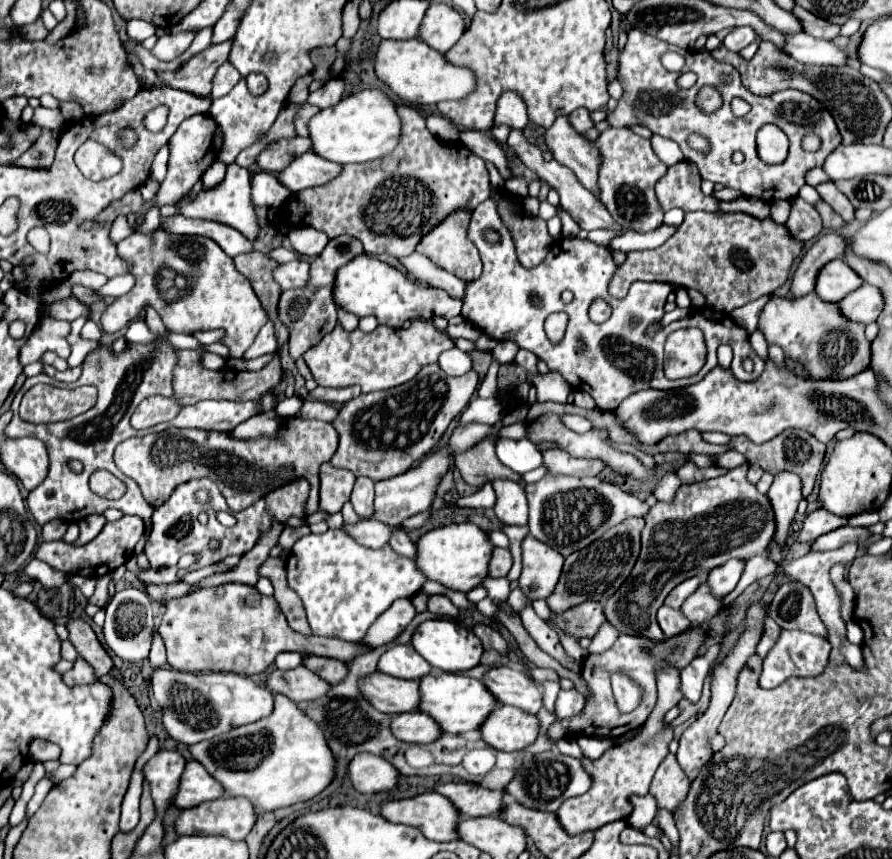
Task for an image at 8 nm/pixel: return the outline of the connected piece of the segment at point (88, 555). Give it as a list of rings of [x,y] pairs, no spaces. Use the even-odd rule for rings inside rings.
[[[124,516],[118,522],[106,522],[102,532],[88,544],[84,546],[74,546],[66,544],[62,540],[58,542],[42,542],[40,548],[36,550],[35,557],[44,560],[48,566],[52,566],[58,572],[64,574],[80,574],[88,578],[100,578],[102,574],[108,574],[116,570],[118,566],[126,564],[126,560],[132,556],[132,550],[136,542],[140,540],[144,532],[144,520],[138,516]]]

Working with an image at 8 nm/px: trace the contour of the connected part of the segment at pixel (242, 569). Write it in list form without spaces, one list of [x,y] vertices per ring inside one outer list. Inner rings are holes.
[[[272,522],[272,530],[268,530],[258,542],[256,546],[246,554],[242,556],[240,564],[232,570],[232,572],[226,572],[226,574],[214,574],[214,576],[206,576],[202,578],[197,585],[201,588],[214,587],[216,584],[224,584],[224,582],[246,582],[246,584],[256,584],[258,582],[258,566],[268,558],[268,552],[272,546],[278,544],[278,538],[284,529],[283,525],[278,522]]]

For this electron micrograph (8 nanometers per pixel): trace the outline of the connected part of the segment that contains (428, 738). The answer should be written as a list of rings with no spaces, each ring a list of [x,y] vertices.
[[[422,712],[398,714],[392,718],[390,728],[400,742],[408,744],[430,744],[442,734],[438,724],[434,724],[434,720],[430,720],[430,716]]]

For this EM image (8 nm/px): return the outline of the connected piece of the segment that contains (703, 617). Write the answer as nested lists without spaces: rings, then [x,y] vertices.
[[[704,584],[686,598],[686,604],[680,606],[680,612],[692,622],[692,624],[704,624],[710,622],[712,616],[716,614],[716,610],[720,608],[722,600],[714,600],[714,596],[710,596],[710,588],[706,588]]]

